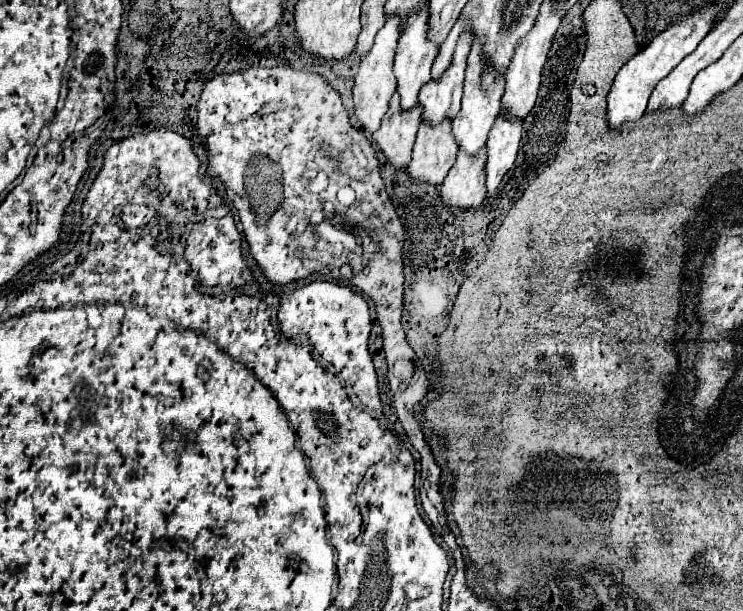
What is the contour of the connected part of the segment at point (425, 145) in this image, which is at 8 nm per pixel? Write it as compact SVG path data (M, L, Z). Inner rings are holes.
M443 119L439 125L421 123L407 173L411 179L441 185L455 163L455 153L457 143L451 133L451 119Z

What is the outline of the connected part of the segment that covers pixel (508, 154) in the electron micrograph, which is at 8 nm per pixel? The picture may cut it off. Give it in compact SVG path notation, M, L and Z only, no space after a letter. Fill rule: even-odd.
M499 115L489 131L487 139L487 191L489 197L495 195L503 175L511 169L517 157L519 141L521 141L521 127L523 119Z

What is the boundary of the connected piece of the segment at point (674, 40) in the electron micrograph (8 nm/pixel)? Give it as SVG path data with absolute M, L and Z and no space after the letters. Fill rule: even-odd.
M713 5L701 7L689 15L685 15L681 21L669 25L663 33L659 33L647 47L643 47L639 51L639 55L631 57L631 61L627 61L623 65L623 69L619 69L611 93L609 93L609 103L607 103L607 113L609 113L609 125L611 129L617 129L623 121L631 121L635 117L641 117L645 113L647 101L655 89L655 85L669 73L673 71L683 57L687 57L689 53L693 53L693 49L703 41L703 37L713 29L715 19L717 19L719 9Z

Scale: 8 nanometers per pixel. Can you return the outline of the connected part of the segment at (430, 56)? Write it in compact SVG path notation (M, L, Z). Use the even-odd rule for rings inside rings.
M427 3L413 13L407 15L407 25L403 29L403 35L399 37L399 47L397 47L397 57L395 57L395 77L397 77L397 91L401 95L401 107L409 109L417 103L419 89L431 79L431 65L439 53L439 45L429 39L429 13L427 13Z

